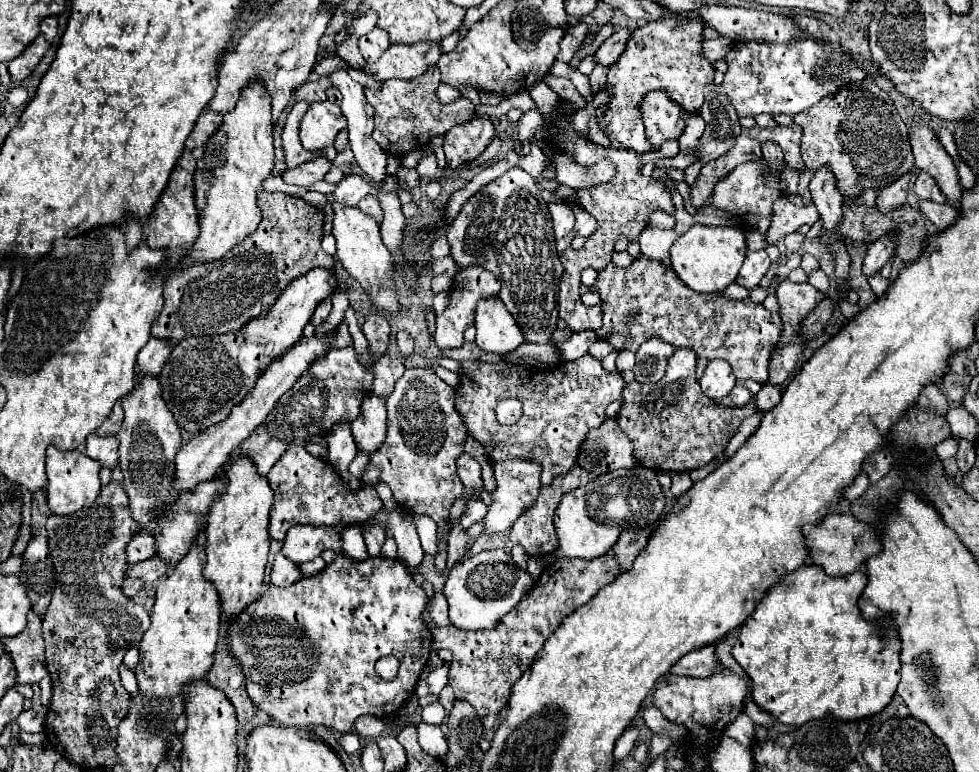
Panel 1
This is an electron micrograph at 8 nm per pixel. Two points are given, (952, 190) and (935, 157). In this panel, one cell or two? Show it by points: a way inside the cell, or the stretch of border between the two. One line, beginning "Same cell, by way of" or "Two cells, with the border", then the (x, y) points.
Same cell, by way of (947, 173)

